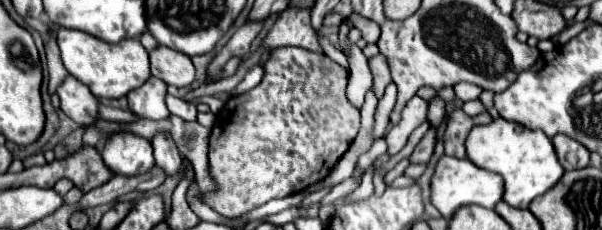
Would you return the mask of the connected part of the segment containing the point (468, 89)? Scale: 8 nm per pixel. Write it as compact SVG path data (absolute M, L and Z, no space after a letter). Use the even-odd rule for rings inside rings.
M458 82L454 84L454 92L462 102L466 102L466 100L476 100L482 94L482 88L470 82Z

